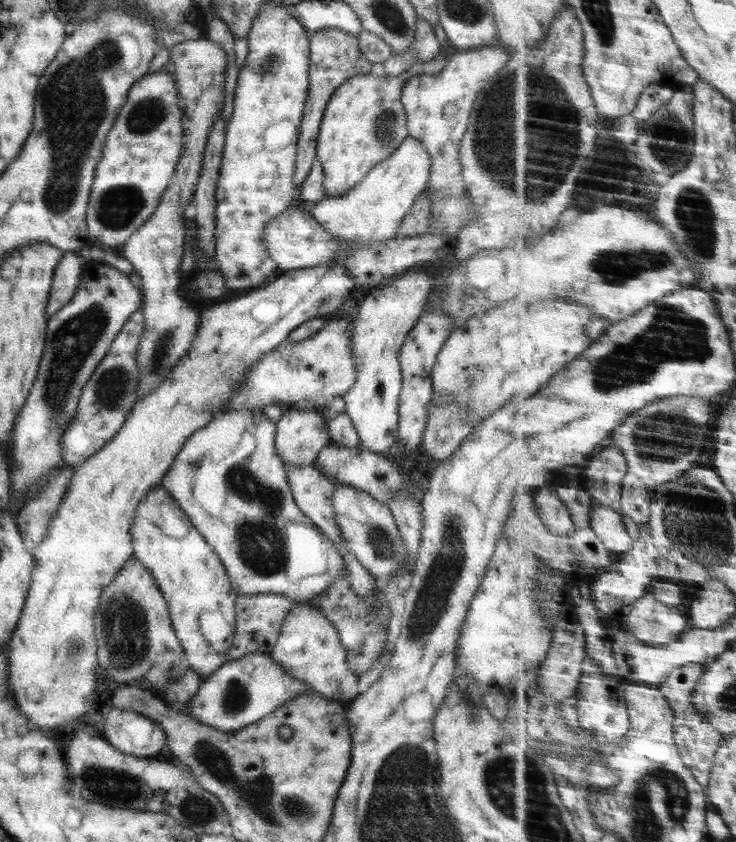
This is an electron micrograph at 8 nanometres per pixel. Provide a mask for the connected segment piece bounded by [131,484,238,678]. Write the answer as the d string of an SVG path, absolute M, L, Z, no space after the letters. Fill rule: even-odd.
M156 485L138 504L132 521L134 557L152 574L158 588L162 591L162 596L169 608L174 632L184 650L183 665L192 667L194 673L200 673L206 678L226 662L226 652L228 652L226 648L228 648L228 642L232 640L232 630L236 627L234 615L236 615L235 604L238 594L218 555L194 525L190 525L190 530L184 538L172 538L160 532L158 522L162 522L162 516L160 516L158 504L168 504L172 514L176 514L178 518L186 516L163 486ZM206 612L220 614L222 620L230 624L230 630L224 630L220 638L202 634L200 616Z

